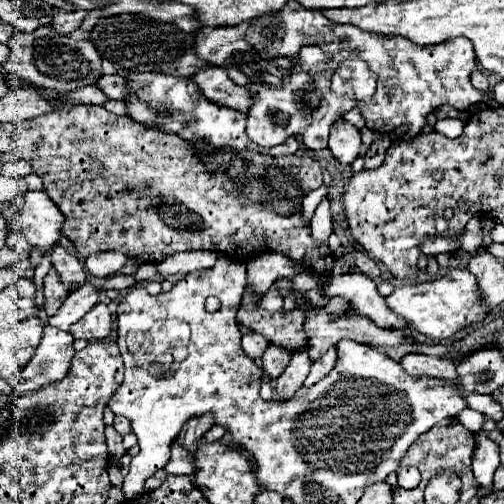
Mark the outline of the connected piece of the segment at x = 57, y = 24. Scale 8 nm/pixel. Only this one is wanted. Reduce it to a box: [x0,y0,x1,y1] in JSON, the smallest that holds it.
[52,11,86,35]

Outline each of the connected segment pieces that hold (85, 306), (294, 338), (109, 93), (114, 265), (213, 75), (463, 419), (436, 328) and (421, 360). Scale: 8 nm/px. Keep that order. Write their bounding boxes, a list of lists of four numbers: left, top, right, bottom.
[[48,283,100,331],[238,291,308,351],[96,75,128,99],[86,253,130,277],[194,67,252,113],[458,409,484,433],[386,269,490,341],[400,353,458,383]]

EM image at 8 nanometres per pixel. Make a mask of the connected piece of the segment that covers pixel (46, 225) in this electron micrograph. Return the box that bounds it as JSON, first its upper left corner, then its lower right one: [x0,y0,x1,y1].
[14,191,64,249]

